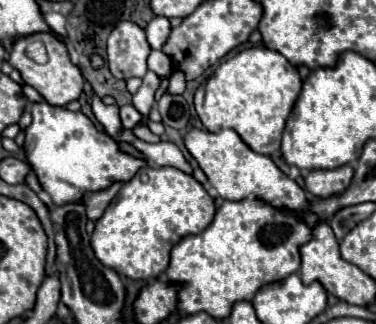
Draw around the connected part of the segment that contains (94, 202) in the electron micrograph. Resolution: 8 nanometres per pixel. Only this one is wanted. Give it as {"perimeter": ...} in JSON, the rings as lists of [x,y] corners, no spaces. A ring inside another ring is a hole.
{"perimeter":[[[116,183],[116,185],[112,185],[112,187],[106,189],[106,191],[88,193],[88,197],[84,197],[84,203],[86,203],[86,217],[88,217],[90,221],[98,221],[98,219],[104,215],[106,207],[112,203],[112,199],[118,195],[120,187],[122,187],[122,185]]]}

